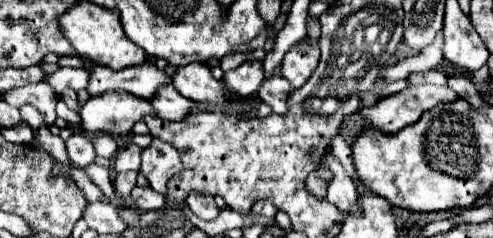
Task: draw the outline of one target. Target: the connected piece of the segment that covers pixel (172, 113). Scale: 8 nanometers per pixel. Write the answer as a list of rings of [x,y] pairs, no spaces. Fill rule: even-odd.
[[[165,85],[159,89],[159,93],[149,99],[149,103],[153,105],[157,117],[161,119],[169,119],[169,121],[183,121],[183,117],[187,117],[187,113],[191,113],[193,103],[183,97],[173,85]]]

